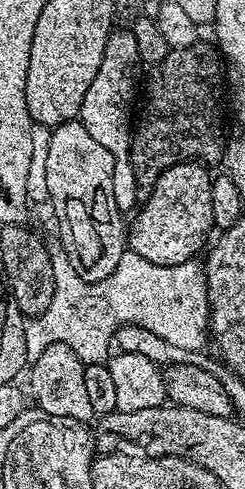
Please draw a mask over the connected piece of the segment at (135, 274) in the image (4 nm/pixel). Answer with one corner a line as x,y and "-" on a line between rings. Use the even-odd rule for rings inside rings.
61,241
47,243
49,259
52,260
53,294
52,301
44,312
27,321
25,328
26,357
29,361
39,358
40,353
54,343
63,343
72,348
83,362
83,365
105,363
110,356
110,344
114,334
121,326
139,326
158,338
163,338
170,346
178,350
198,350
207,345
210,328
210,290
206,286
206,272
197,261
191,260
184,264
152,264
152,260
144,260
144,256
136,256
136,252
127,249
120,256
116,268
104,280
97,283
88,282
64,252

